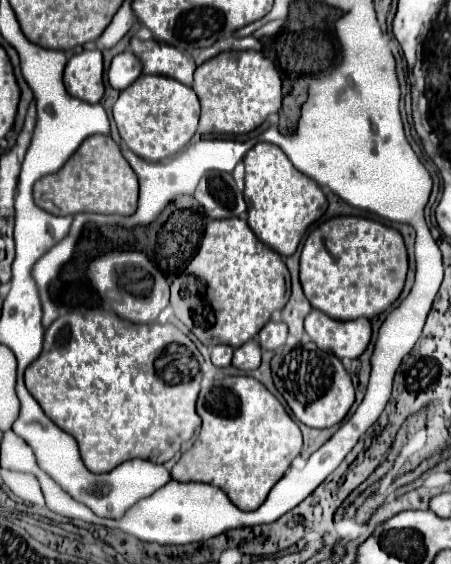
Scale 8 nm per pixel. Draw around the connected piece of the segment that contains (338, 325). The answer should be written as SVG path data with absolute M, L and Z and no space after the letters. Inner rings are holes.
M312 310L306 316L304 328L320 350L332 352L338 358L358 358L372 338L368 318L338 322L320 310Z

